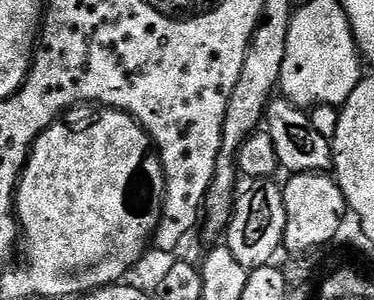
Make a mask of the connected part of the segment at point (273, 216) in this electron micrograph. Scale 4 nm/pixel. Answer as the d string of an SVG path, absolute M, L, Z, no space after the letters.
M275 180L257 181L249 184L248 190L241 192L234 202L232 210L232 219L228 222L226 230L226 247L230 251L234 251L234 259L238 259L238 263L242 263L242 267L246 267L249 271L261 269L263 265L273 264L276 252L281 252L284 244L284 232L286 231L286 203L284 202L284 190L279 184L275 185Z

